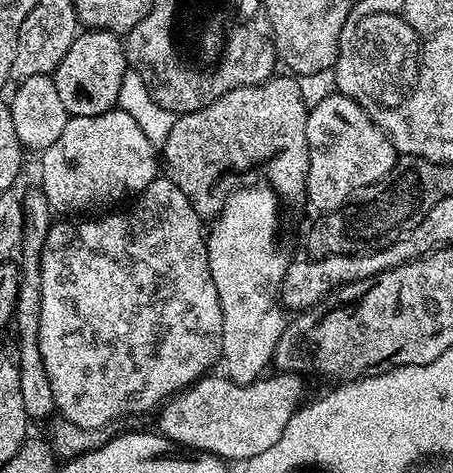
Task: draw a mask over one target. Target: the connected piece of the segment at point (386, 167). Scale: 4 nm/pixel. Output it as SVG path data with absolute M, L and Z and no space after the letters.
M332 93L312 103L307 120L309 167L305 198L317 212L342 206L358 190L391 172L399 157L393 141L369 119L369 113L354 98Z

